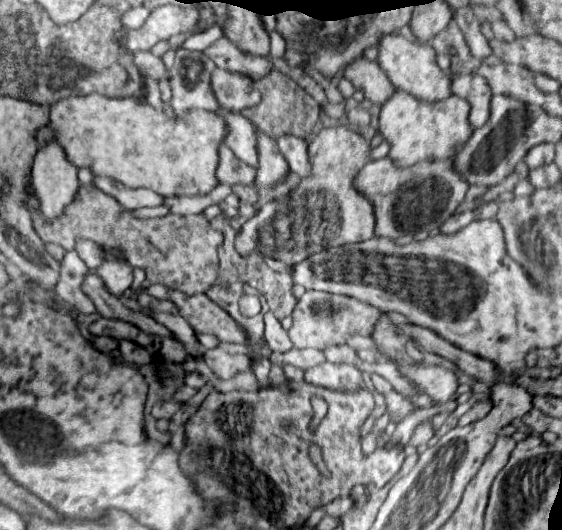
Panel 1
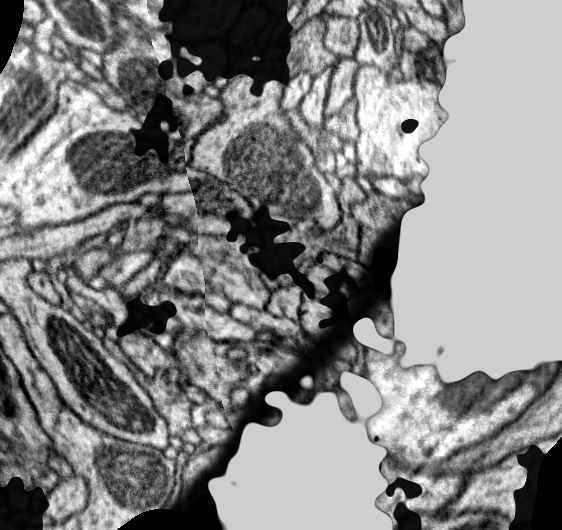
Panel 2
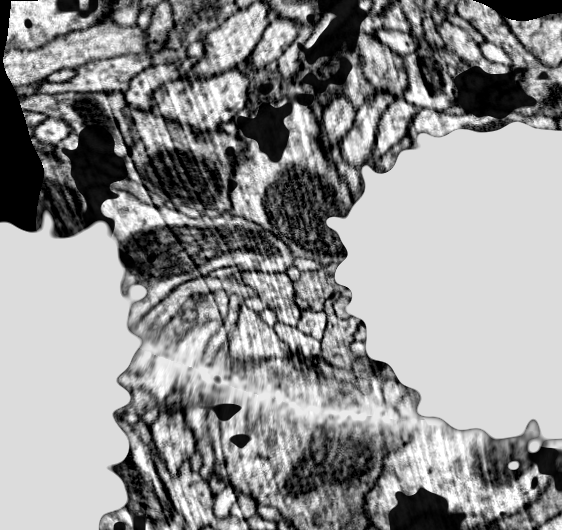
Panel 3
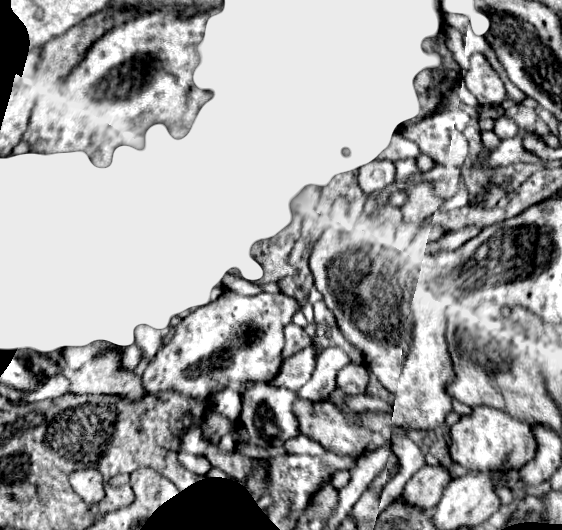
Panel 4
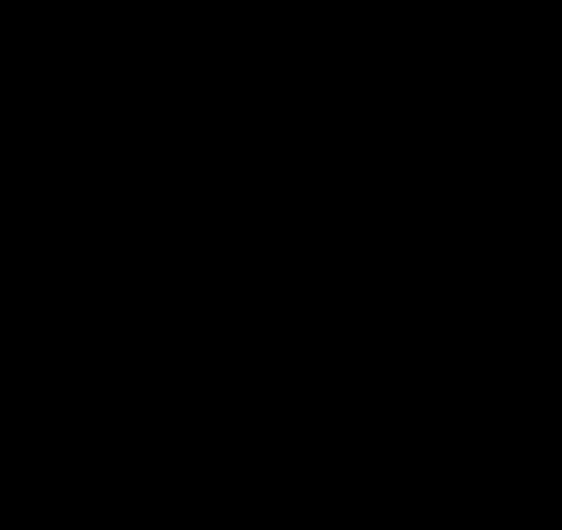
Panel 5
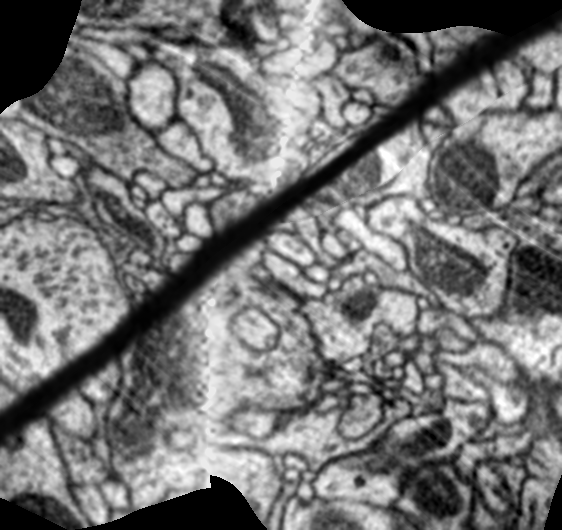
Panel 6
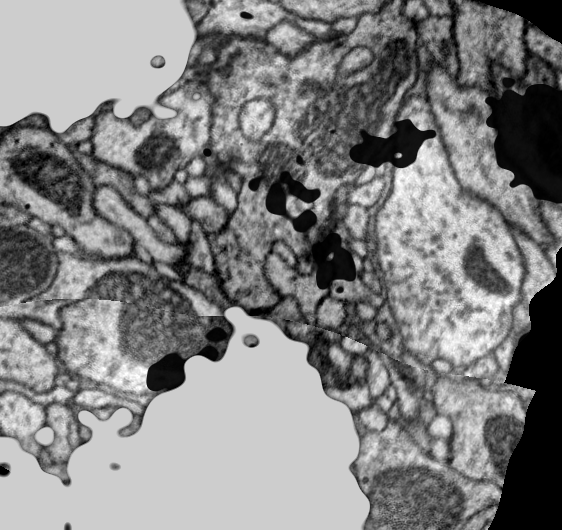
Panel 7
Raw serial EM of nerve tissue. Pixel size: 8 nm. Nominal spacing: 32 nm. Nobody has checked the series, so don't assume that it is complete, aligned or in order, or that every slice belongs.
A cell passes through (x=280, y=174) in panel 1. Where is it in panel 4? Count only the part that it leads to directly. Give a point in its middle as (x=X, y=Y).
(x=328, y=362)

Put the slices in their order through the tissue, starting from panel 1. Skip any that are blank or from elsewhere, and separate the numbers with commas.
1, 2, 3, 4, 6, 7

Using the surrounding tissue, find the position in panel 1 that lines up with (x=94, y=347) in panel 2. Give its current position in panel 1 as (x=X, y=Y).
(x=425, y=462)

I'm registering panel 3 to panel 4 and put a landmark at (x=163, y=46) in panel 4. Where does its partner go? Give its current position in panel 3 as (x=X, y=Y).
(x=481, y=487)

